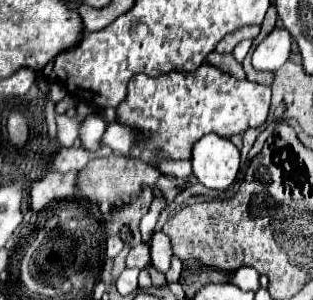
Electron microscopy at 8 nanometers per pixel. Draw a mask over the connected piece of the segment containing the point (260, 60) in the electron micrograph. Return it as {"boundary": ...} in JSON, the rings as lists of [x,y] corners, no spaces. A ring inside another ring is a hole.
{"boundary":[[[274,28],[252,54],[252,66],[256,70],[270,70],[276,72],[282,68],[290,56],[292,38],[284,28]]]}

